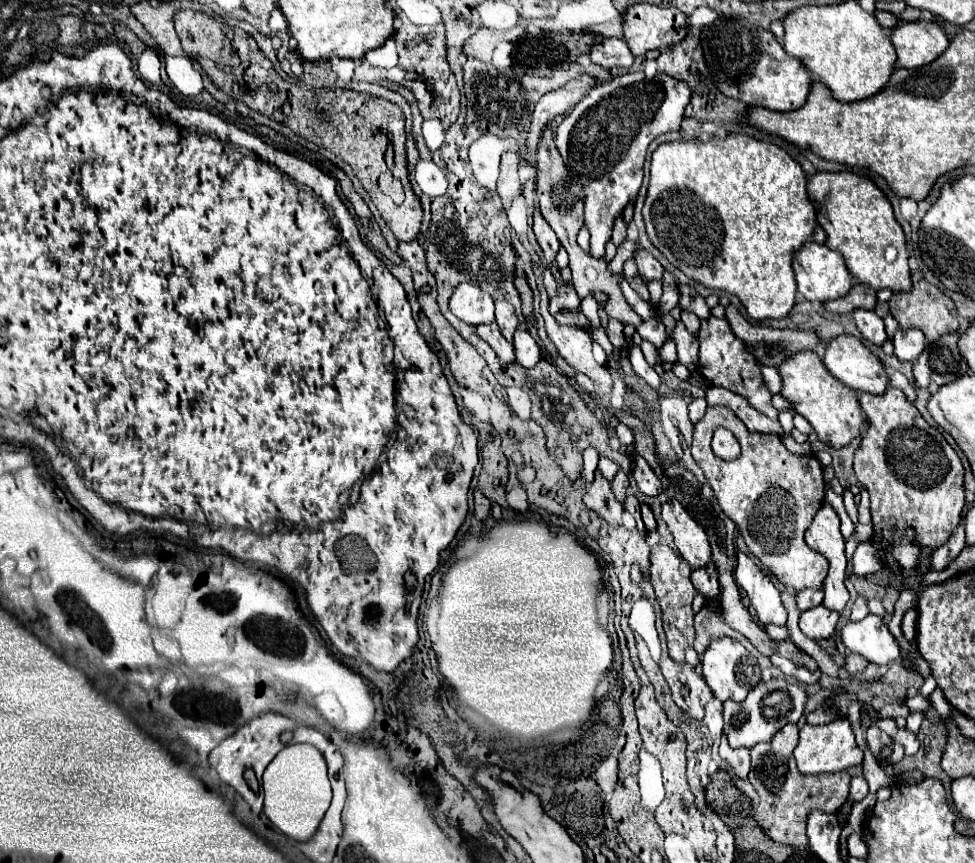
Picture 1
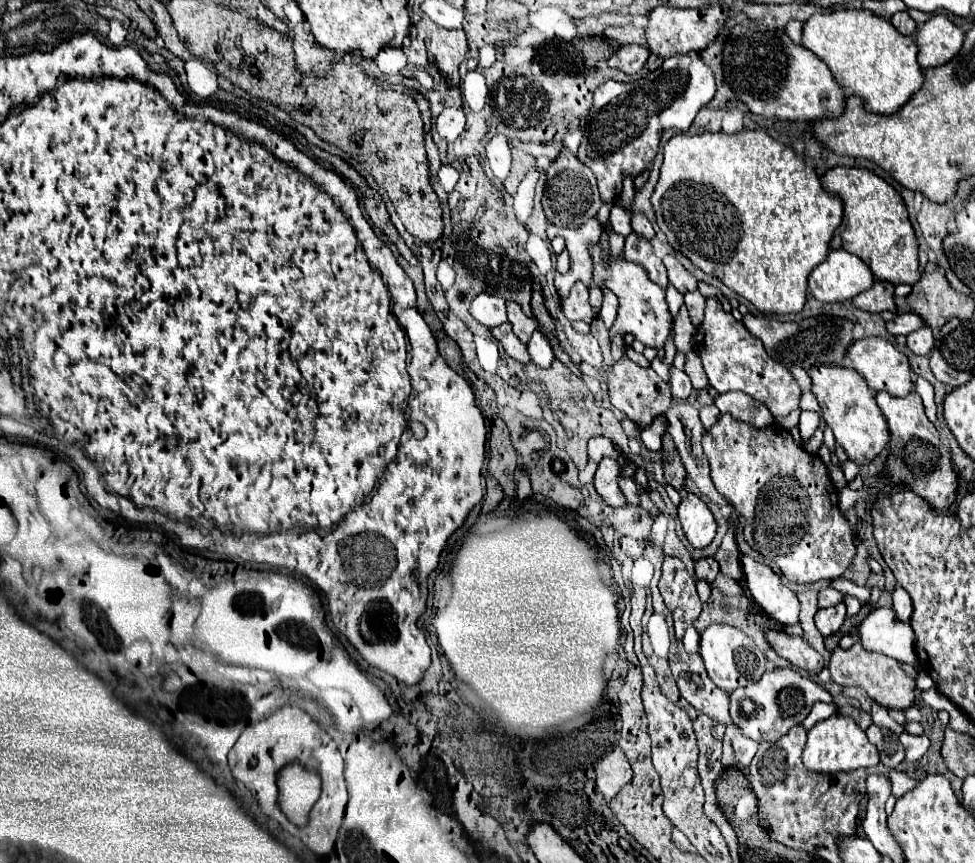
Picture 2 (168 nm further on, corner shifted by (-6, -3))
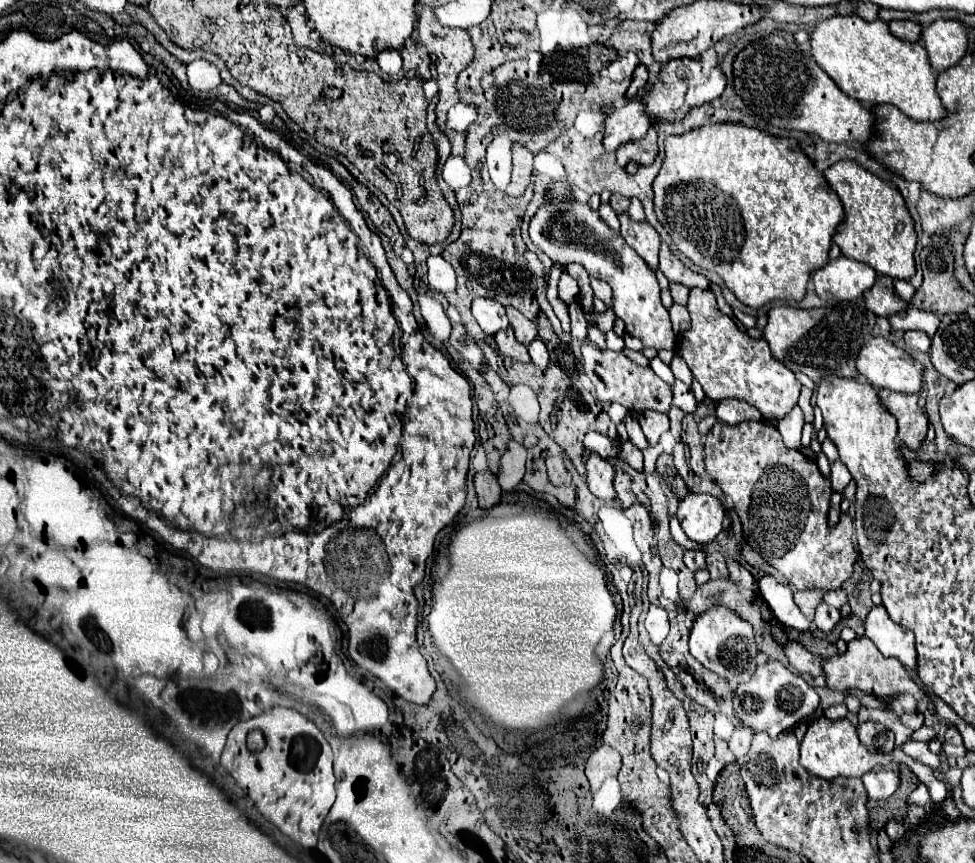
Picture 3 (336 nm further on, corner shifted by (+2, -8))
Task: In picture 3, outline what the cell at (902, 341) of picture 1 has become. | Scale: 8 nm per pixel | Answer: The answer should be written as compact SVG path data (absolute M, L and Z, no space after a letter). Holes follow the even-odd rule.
M920 330L906 332L906 334L904 334L904 342L906 342L910 348L916 348L916 350L920 350L920 352L928 352L928 350L930 350L930 338L926 336L926 332L920 332Z

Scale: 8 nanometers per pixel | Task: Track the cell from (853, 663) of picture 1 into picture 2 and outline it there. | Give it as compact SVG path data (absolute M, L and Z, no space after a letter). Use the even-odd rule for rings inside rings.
M856 641L850 649L834 649L832 651L832 659L830 659L830 675L832 681L842 685L842 687L860 687L864 689L878 705L888 707L888 709L898 709L898 711L906 711L908 707L914 705L914 689L916 689L916 681L912 677L908 677L902 669L900 663L882 655L882 653L870 653L864 651L860 641Z

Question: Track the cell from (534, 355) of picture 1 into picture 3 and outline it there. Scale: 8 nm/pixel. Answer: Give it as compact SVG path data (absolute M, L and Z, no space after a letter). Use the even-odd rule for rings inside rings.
M536 338L536 340L528 346L528 352L530 352L532 362L534 362L540 370L544 370L544 368L548 366L548 350L546 350L546 346L544 346L544 342L542 342L540 338Z

